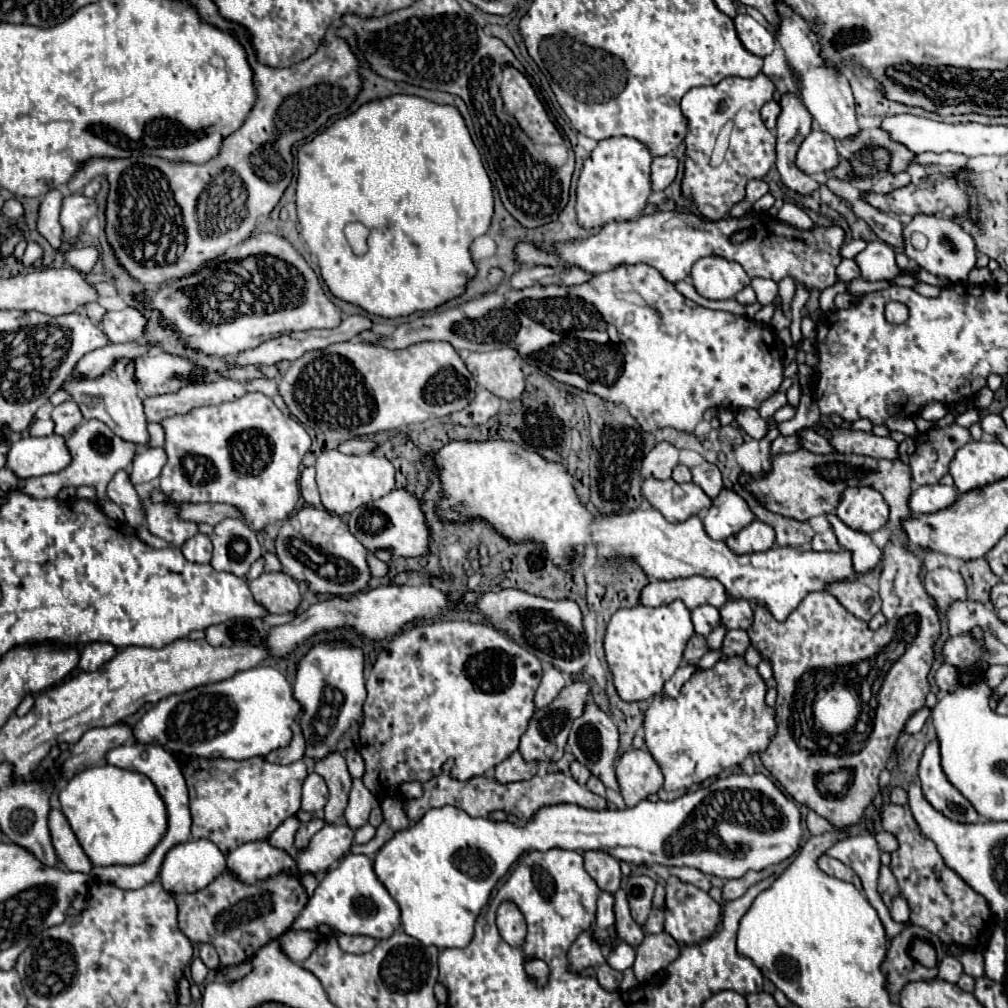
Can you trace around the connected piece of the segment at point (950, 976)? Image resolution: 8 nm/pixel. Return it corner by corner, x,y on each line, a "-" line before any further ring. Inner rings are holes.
943,957
943,961
939,963
939,979
949,981
949,983
957,983
961,975
963,975
961,961
955,957

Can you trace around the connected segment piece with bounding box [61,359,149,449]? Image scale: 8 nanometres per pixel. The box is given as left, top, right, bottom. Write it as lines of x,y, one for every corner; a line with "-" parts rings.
119,359
107,373
97,379
85,379
74,382
67,380
61,389
65,390
71,399
79,405
85,419
99,419
103,421
117,437
135,447
149,447
149,433
147,433
147,417
143,413
143,403
137,395
137,379
135,379
135,365
129,359

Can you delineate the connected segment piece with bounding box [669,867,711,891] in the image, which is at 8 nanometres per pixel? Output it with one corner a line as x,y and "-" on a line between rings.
669,867
669,873
675,875
675,877
679,877
685,883
693,883
695,887
699,887
703,891
709,891
711,889
709,877
703,875
699,869
691,869
691,867

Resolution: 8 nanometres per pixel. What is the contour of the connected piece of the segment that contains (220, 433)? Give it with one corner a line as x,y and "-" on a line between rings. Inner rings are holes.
245,393
243,397
211,407
195,407
185,415
175,415
165,419
165,451
167,463
159,475
161,491
173,501
181,503
227,503
239,509
241,519
251,531
265,531
277,521
285,521
297,501
299,501
299,465
303,455
311,447
311,437
307,431
291,419
287,413
279,411
277,405
263,393
-
257,429
267,437
269,461
251,469
239,469
231,453
231,437
241,431
-
205,457
205,477
193,477
187,471
187,459

